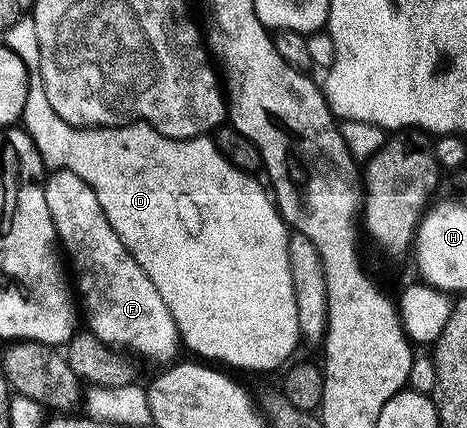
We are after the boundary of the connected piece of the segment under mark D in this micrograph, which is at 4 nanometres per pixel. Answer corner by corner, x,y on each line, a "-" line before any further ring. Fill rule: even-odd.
38,78
30,81
21,124
35,143
35,149
39,151
39,157
43,159
43,163
48,169
77,174
77,178
84,180
95,191
101,202
101,210
105,210
105,218
109,218
113,230
117,230
121,242
125,242
129,254
133,254
133,258
139,263
141,270
145,270
145,274
149,274
149,278
153,282
153,286
157,286
161,298
165,298
165,306
169,306
169,314
173,314
184,345
207,344
208,354
220,356
228,364
228,366
226,365
228,369
279,367
282,369
288,363
286,360
298,350
299,346
301,347
297,300
294,298
293,274
290,273
289,242
292,233
289,231
288,222
280,216
278,207
269,195
268,189
266,187
263,189
254,175
247,175
241,169
235,168
230,160
219,152
214,139
170,140
156,128
140,123
127,124
123,128
73,128
49,106
43,82

